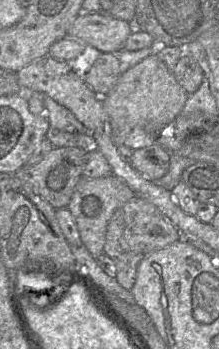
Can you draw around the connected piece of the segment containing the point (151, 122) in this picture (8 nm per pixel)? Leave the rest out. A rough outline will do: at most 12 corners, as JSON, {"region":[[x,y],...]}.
{"region":[[155,54],[102,97],[113,142],[156,143],[188,95]]}

